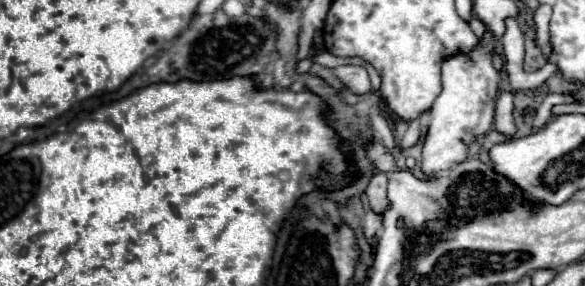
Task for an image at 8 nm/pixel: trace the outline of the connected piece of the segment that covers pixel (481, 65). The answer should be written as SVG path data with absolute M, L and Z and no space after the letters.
M486 31L470 53L448 55L442 61L442 91L430 109L428 131L422 137L424 177L438 177L442 171L448 171L458 163L464 163L470 155L472 139L482 137L486 131L490 131L494 123L494 97L498 93L500 81L500 73L492 65L492 55L496 47L498 39L492 31Z

